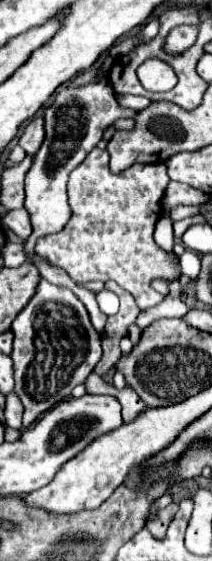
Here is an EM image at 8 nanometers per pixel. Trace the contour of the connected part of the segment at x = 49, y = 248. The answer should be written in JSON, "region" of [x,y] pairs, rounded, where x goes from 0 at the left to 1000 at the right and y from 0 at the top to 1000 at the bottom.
{"region":[[[448,266],[325,316],[335,394],[297,412],[193,422],[165,437],[165,451],[316,483],[354,504],[495,504],[514,497],[561,504],[571,515],[627,526],[665,554],[759,540],[769,526],[712,512],[712,501],[778,497],[807,504],[854,490],[835,455],[759,444],[722,430],[722,408],[769,383],[759,355],[797,323],[778,294],[637,294],[571,312],[533,312],[514,305],[514,276]]]}

